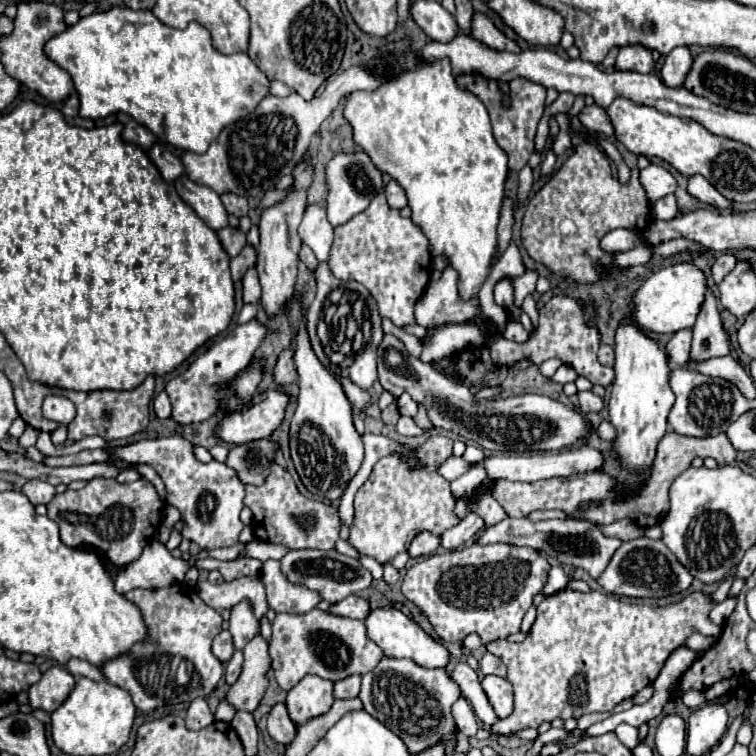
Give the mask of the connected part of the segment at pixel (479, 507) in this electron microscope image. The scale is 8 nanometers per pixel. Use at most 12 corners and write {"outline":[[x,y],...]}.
{"outline":[[486,478],[468,494],[472,512],[486,526],[506,518],[504,508],[490,496]]}

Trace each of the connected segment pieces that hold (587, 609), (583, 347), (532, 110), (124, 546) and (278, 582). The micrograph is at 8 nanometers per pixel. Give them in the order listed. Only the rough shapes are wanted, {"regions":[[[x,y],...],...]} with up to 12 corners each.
{"regions":[[[562,590],[508,666],[508,736],[610,712],[692,632],[710,596],[652,608]],[[554,296],[526,342],[490,344],[496,366],[560,358],[592,384],[613,367],[596,358],[600,334],[578,300]],[[458,76],[488,108],[508,168],[520,172],[544,112],[546,88],[510,82],[510,106],[488,78]],[[146,478],[56,494],[66,546],[122,568],[156,536],[164,500]],[[266,560],[261,577],[274,612],[306,614],[322,596],[290,584],[280,560]]]}

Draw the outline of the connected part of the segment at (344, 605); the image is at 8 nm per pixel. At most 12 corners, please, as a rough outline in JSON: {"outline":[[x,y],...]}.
{"outline":[[348,596],[330,608],[338,616],[364,620],[372,610],[360,596]]}

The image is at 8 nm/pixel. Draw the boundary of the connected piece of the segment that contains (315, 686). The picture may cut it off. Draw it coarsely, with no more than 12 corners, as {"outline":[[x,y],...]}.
{"outline":[[304,676],[288,692],[294,724],[320,716],[334,702],[330,680]]}

